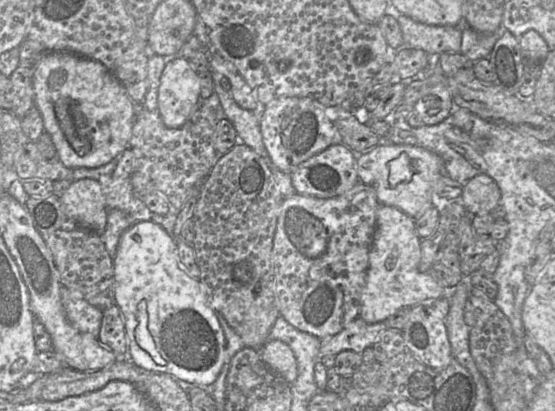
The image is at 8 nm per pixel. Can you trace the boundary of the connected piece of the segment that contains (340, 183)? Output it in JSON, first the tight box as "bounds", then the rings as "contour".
{"bounds":[290,143,359,199],"contour":[[[342,143],[334,144],[303,162],[290,173],[290,176],[298,194],[322,199],[337,197],[359,182],[357,154]]]}

